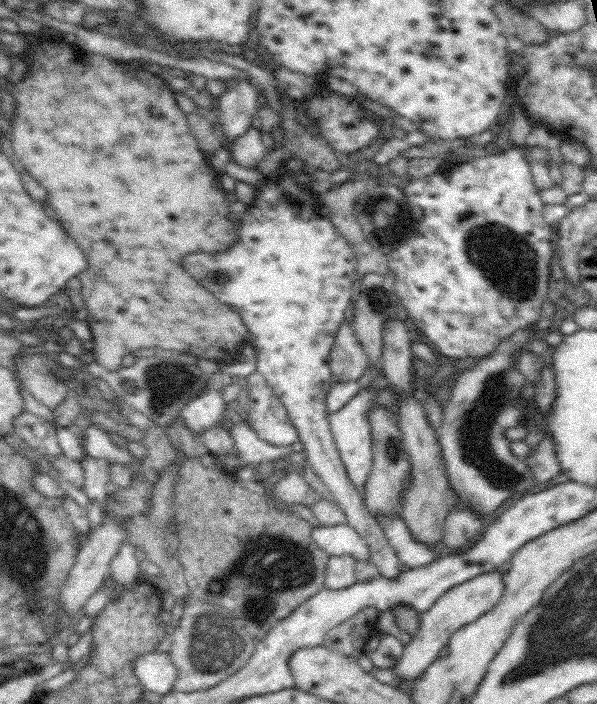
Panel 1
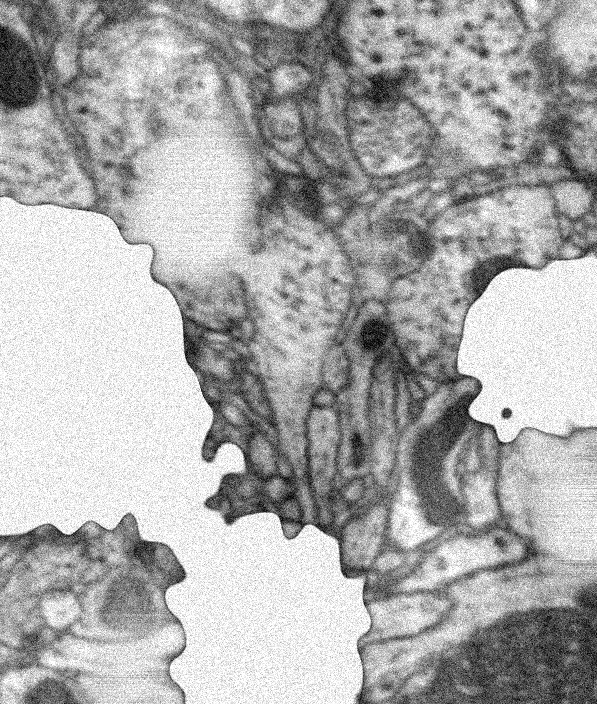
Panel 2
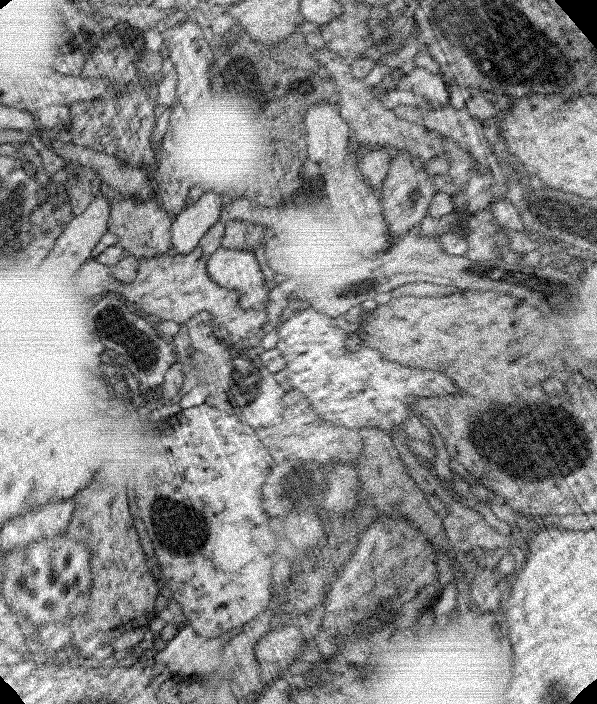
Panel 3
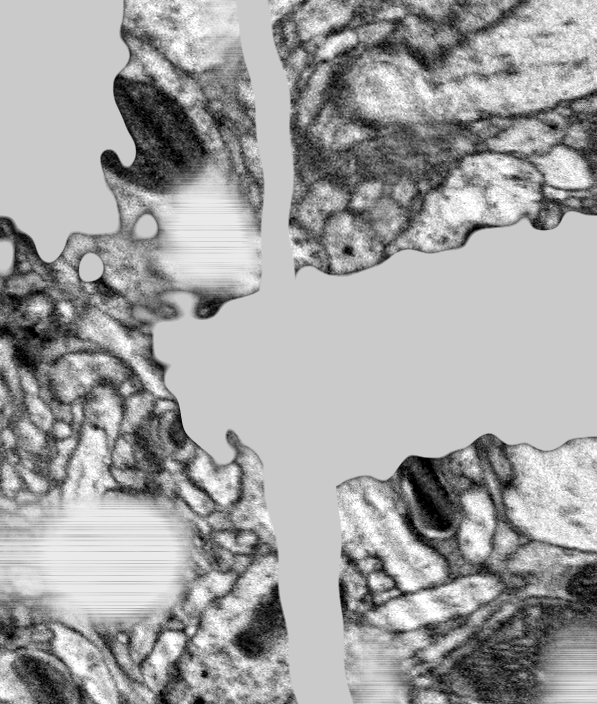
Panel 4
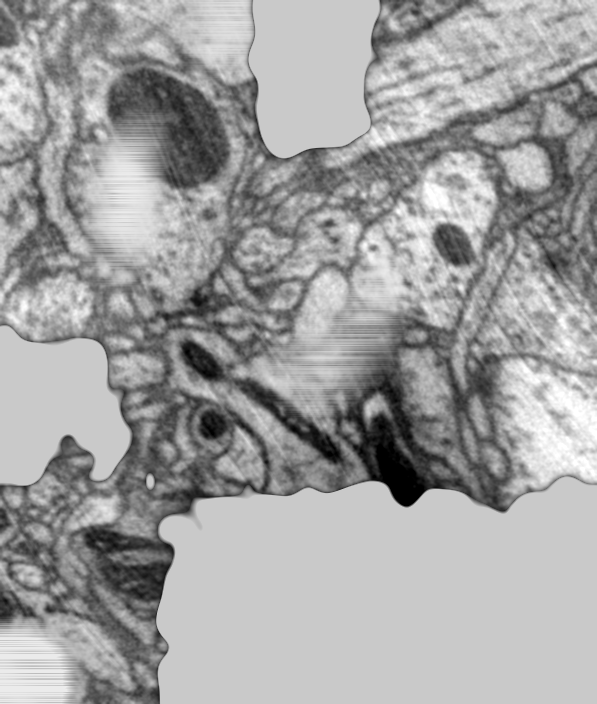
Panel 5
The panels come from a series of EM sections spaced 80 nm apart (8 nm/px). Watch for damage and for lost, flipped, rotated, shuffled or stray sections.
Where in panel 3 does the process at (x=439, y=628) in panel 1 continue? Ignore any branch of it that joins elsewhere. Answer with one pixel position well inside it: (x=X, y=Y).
(x=72, y=246)

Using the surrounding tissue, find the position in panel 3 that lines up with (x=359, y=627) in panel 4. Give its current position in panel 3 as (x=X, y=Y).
(x=108, y=202)

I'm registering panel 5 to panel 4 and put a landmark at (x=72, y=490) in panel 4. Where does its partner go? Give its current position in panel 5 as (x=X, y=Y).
(x=104, y=501)

